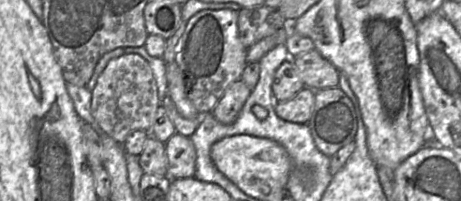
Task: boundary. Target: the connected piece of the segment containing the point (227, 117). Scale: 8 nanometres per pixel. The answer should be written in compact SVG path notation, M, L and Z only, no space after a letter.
M241 79L236 80L227 87L211 113L222 124L234 123L250 93L251 89Z

